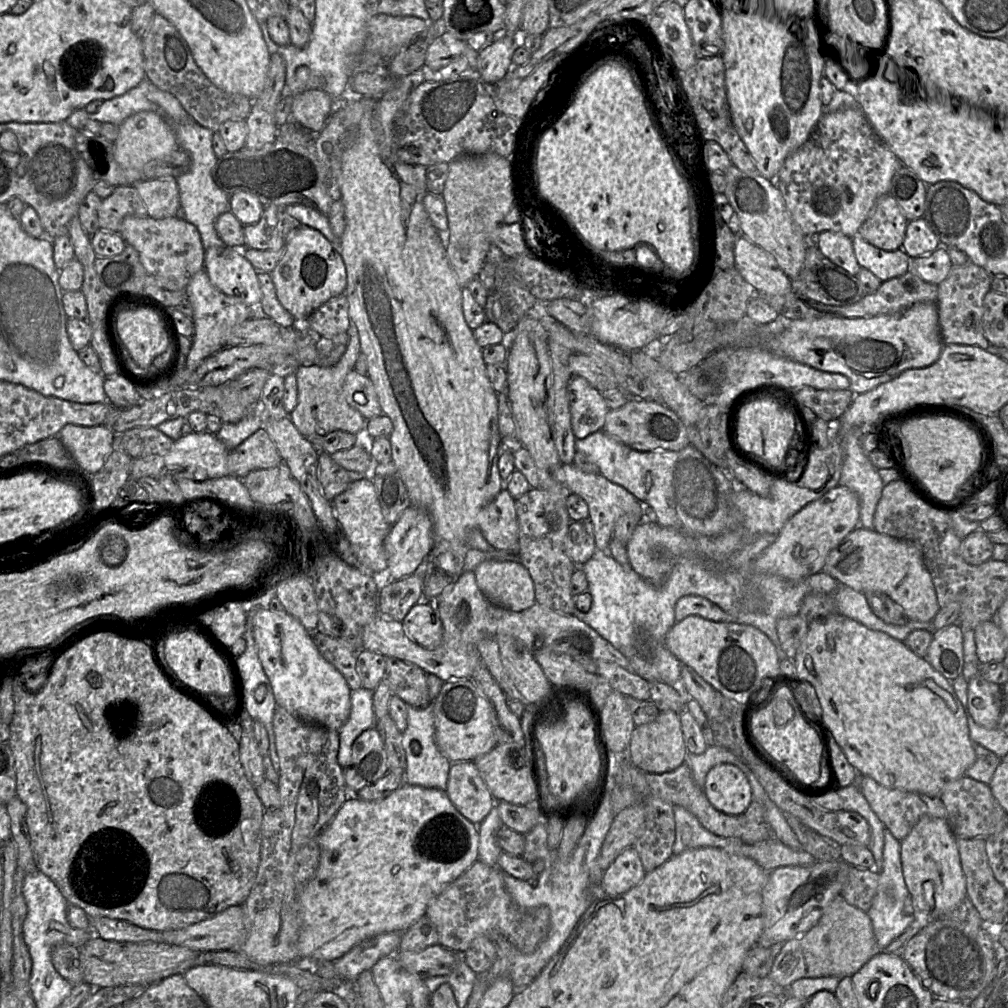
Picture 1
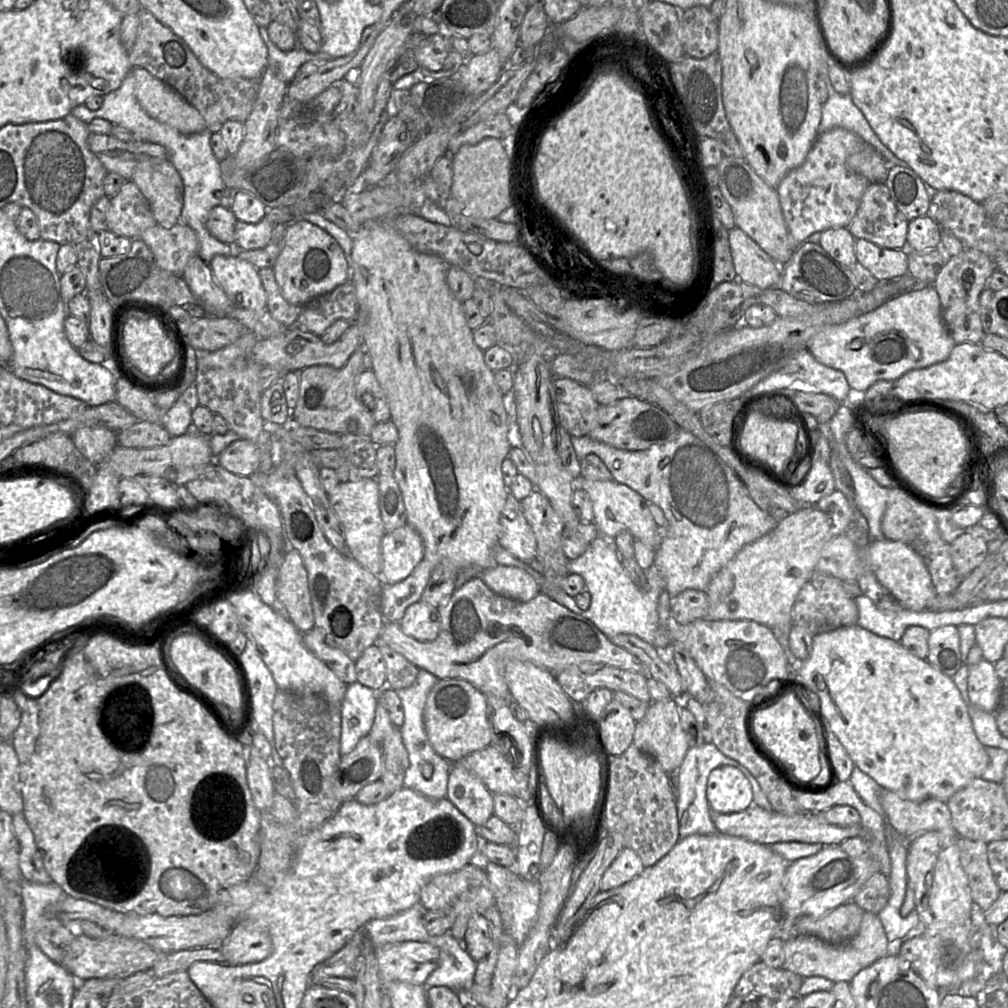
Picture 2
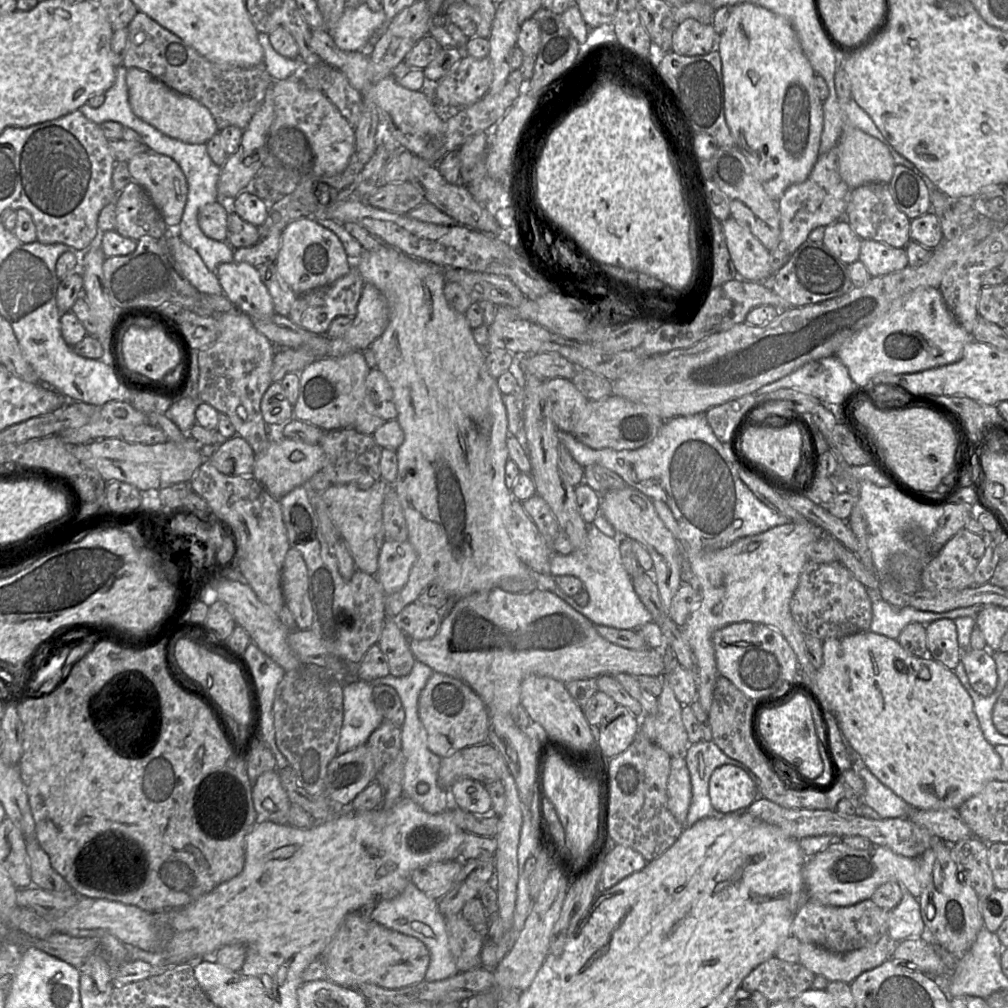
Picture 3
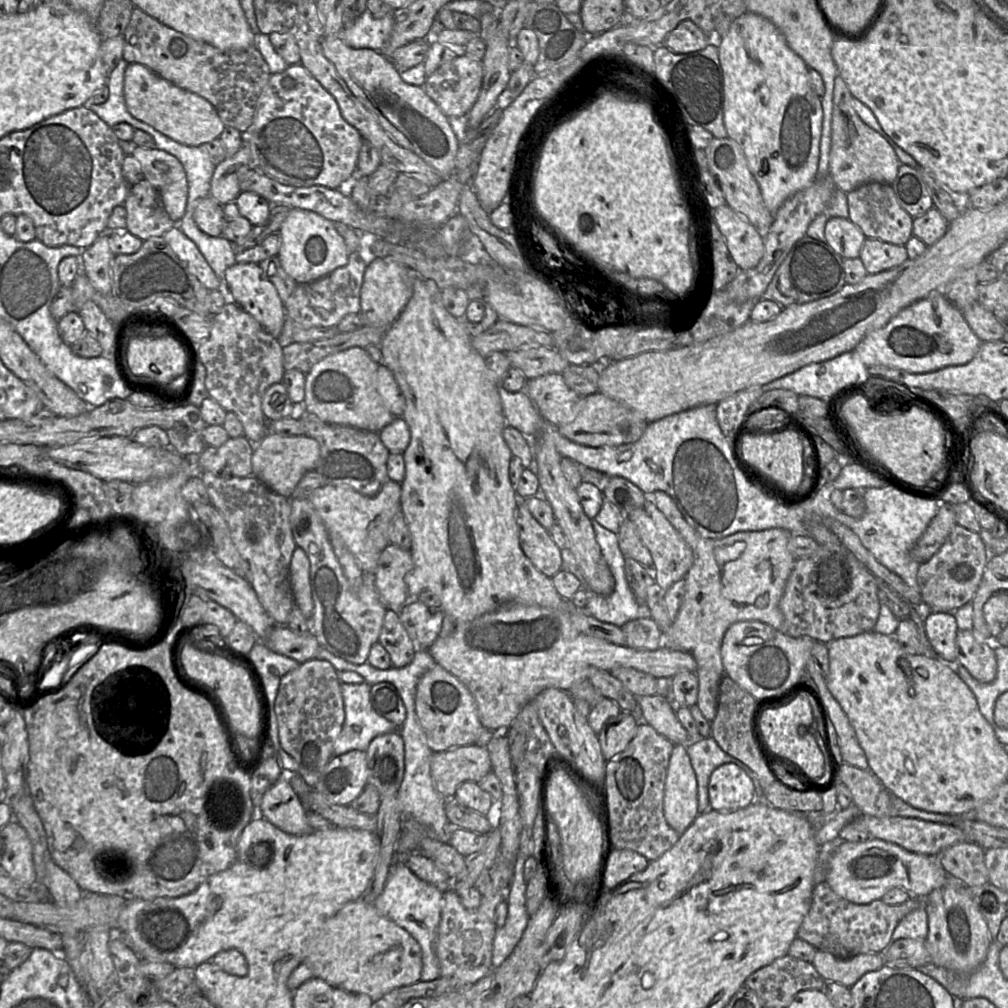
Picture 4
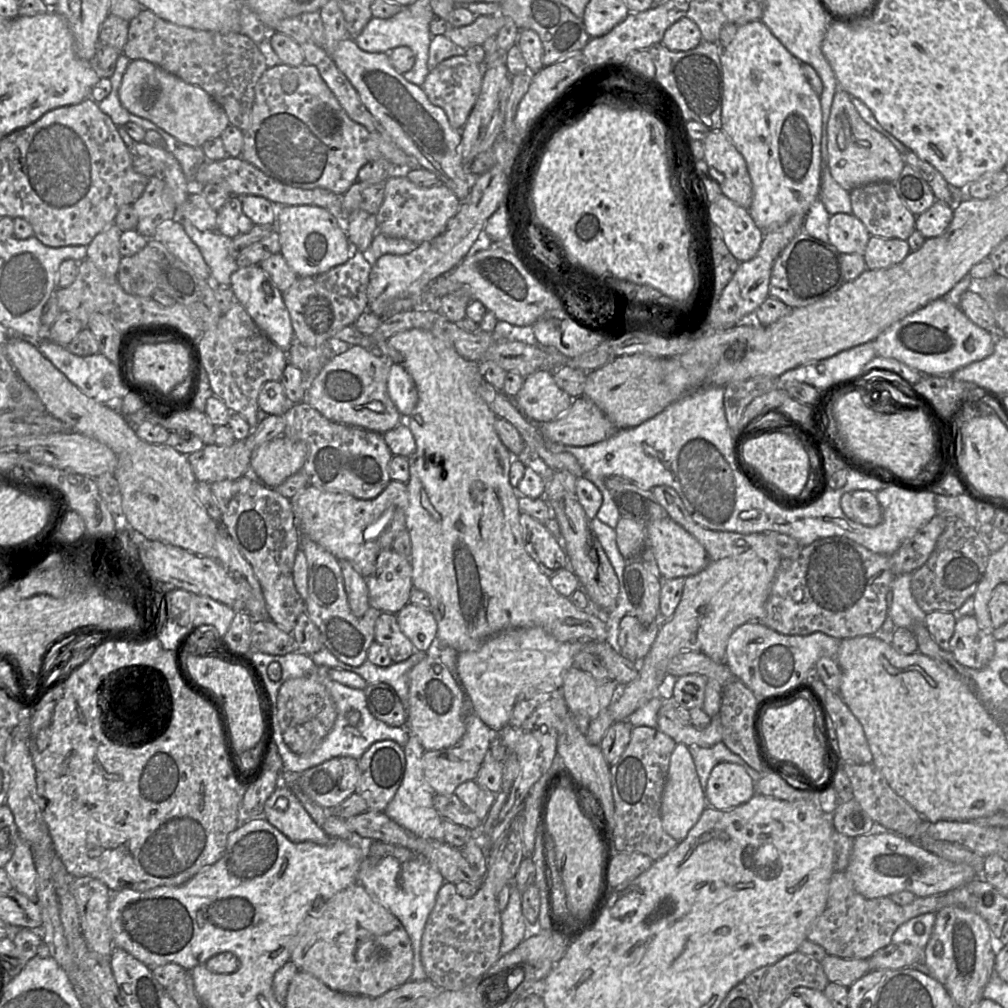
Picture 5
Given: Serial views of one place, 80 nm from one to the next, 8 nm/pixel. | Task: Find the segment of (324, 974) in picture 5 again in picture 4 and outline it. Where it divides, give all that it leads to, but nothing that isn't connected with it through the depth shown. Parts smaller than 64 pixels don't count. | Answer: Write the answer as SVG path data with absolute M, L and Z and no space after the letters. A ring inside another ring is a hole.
M362 898L344 905L304 942L302 963L309 967L314 977L350 993L368 995L373 1001L395 989L419 982L423 965L421 947L417 941L403 928L382 916L374 904L366 903Z

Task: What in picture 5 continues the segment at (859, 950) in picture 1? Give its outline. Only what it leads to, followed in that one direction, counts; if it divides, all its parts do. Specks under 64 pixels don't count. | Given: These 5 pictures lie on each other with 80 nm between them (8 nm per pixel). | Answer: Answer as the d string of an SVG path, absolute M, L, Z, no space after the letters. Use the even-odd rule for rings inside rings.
M827 955L821 962L829 982L846 988L871 971L868 959L843 959Z

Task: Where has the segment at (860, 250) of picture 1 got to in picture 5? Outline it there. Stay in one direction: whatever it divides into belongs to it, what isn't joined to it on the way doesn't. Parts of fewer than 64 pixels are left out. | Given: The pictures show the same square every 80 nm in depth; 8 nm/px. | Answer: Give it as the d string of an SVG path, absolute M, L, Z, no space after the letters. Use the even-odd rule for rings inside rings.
M870 235L863 258L867 269L878 270L899 264L910 252L907 240Z

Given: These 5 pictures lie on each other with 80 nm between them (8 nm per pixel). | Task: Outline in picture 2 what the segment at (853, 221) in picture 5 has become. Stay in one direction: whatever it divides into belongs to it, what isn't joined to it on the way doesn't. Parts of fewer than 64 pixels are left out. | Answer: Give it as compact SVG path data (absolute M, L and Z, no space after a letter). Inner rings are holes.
M847 227L830 228L821 232L819 245L840 264L852 267L855 255L855 238Z

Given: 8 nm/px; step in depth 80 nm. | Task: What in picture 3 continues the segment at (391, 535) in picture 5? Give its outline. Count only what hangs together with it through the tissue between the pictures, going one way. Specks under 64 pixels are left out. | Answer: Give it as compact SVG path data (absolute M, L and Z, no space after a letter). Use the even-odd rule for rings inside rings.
M383 480L368 489L353 484L331 485L321 494L333 522L348 546L356 568L369 575L377 574L379 554L385 542L382 506L388 485Z

